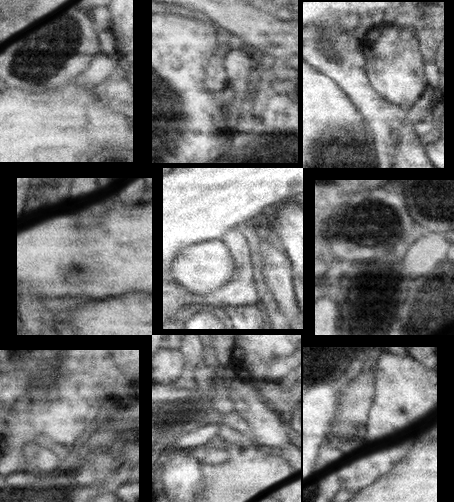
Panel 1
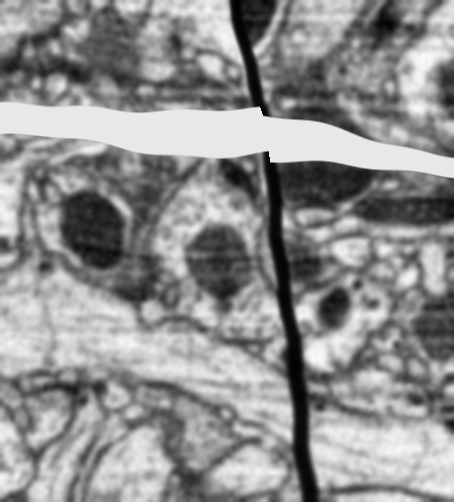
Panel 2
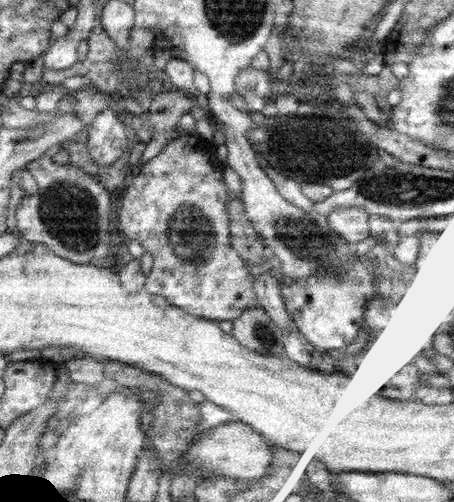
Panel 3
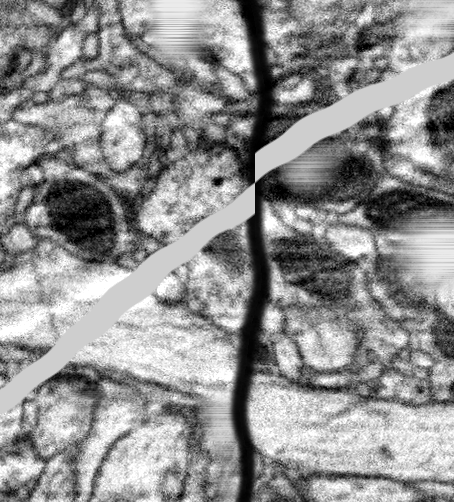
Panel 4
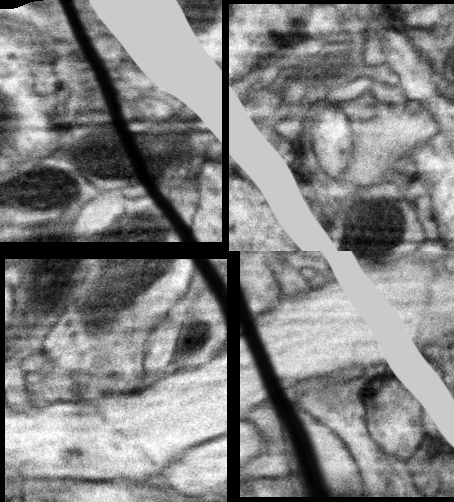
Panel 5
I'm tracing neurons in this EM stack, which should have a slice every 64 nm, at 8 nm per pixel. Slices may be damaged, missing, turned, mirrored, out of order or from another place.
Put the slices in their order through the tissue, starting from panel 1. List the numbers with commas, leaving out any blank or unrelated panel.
1, 5, 4, 3, 2

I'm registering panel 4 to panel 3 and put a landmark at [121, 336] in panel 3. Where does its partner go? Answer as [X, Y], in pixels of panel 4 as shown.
[159, 357]

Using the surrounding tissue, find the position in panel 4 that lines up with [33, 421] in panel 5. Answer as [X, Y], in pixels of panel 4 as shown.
[423, 421]

